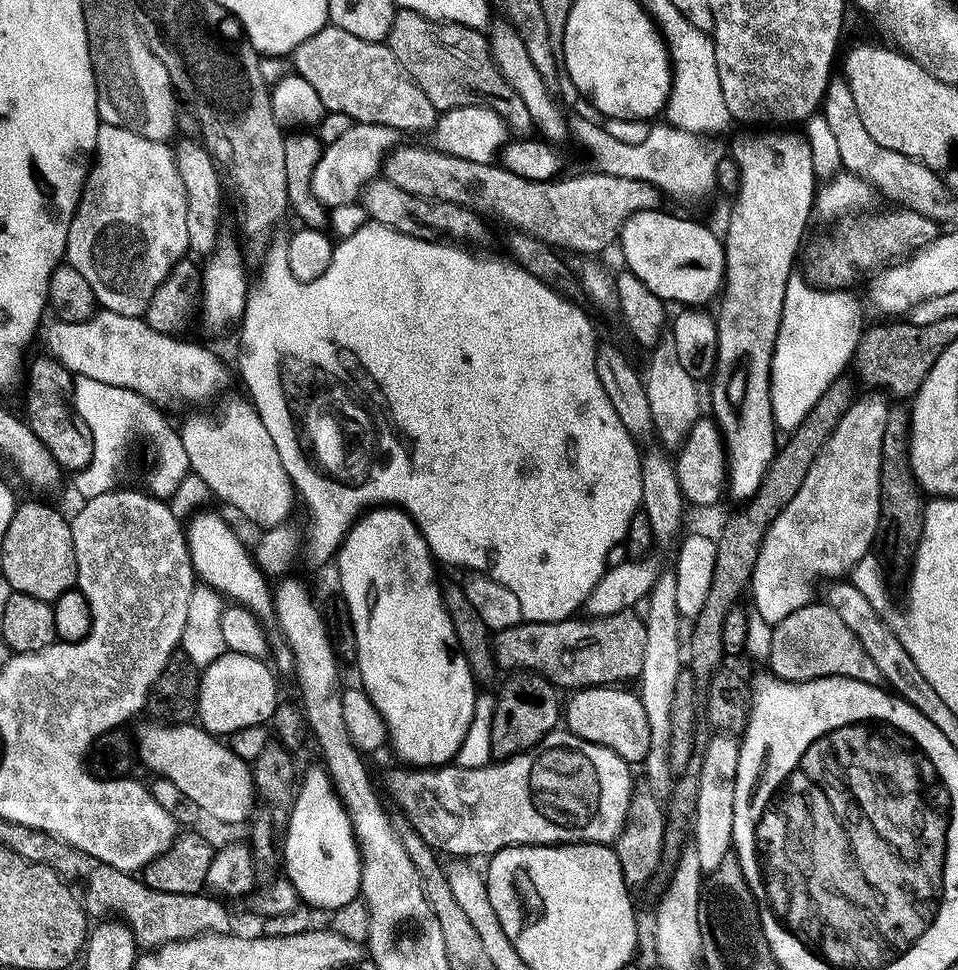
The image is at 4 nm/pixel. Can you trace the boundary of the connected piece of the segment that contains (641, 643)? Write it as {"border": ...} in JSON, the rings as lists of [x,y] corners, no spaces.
{"border":[[[629,610],[609,616],[580,619],[569,618],[556,624],[530,620],[495,633],[492,637],[492,653],[496,659],[497,669],[534,672],[544,676],[560,690],[564,690],[564,687],[579,690],[591,686],[616,686],[621,682],[628,682],[624,680],[635,681],[643,670],[643,654],[646,652],[645,617],[639,611]]]}

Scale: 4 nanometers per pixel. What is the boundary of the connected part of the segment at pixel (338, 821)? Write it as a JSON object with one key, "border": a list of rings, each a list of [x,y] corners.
{"border":[[[323,767],[303,773],[302,783],[288,813],[282,837],[282,868],[304,904],[335,910],[357,899],[360,891],[360,850],[343,800],[336,795],[332,778]]]}

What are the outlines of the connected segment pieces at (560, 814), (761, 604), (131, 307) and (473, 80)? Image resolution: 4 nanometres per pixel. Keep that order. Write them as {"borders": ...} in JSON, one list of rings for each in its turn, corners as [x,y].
{"borders":[[[[555,730],[549,733],[527,752],[518,753],[508,760],[497,760],[478,766],[477,768],[463,768],[452,762],[438,768],[418,768],[415,766],[399,766],[392,768],[384,776],[384,788],[388,796],[400,807],[403,819],[420,835],[426,843],[437,853],[449,852],[452,858],[472,858],[470,856],[484,856],[491,858],[495,852],[500,852],[510,846],[519,844],[607,844],[611,845],[624,828],[628,819],[628,807],[632,804],[634,789],[632,789],[633,769],[617,752],[601,744],[590,742],[586,738],[578,738],[567,730]]],[[[872,390],[852,401],[838,426],[821,446],[820,453],[806,471],[806,478],[794,498],[774,518],[765,532],[761,550],[753,568],[750,602],[770,625],[776,625],[794,610],[813,603],[812,583],[815,580],[835,581],[844,578],[862,557],[873,551],[872,543],[881,531],[879,524],[879,472],[882,466],[882,442],[886,429],[889,401],[879,391]]],[[[101,123],[84,192],[70,222],[66,260],[90,282],[90,290],[94,290],[97,305],[103,311],[143,317],[154,290],[158,290],[166,274],[170,274],[172,267],[185,259],[189,251],[187,201],[176,155],[165,141],[142,138],[142,134],[134,134],[134,130]]],[[[400,8],[391,23],[386,43],[406,74],[438,110],[463,106],[466,103],[464,92],[473,92],[476,95],[473,97],[480,104],[493,108],[513,133],[528,134],[533,131],[525,103],[496,68],[489,37],[481,29],[427,20],[414,10]]]]}

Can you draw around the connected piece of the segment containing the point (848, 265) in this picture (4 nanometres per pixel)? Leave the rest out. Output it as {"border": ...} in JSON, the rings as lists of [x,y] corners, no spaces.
{"border":[[[896,206],[893,212],[880,212],[875,216],[875,211],[868,210],[863,214],[853,214],[847,218],[841,219],[835,225],[832,236],[825,238],[821,244],[807,245],[806,251],[802,256],[802,268],[806,273],[807,279],[817,288],[825,290],[844,290],[856,280],[856,271],[859,268],[872,268],[887,265],[889,262],[899,261],[905,256],[911,256],[913,252],[924,248],[930,242],[934,242],[937,236],[941,235],[942,228],[935,220],[928,216],[923,216],[913,208]]]}

